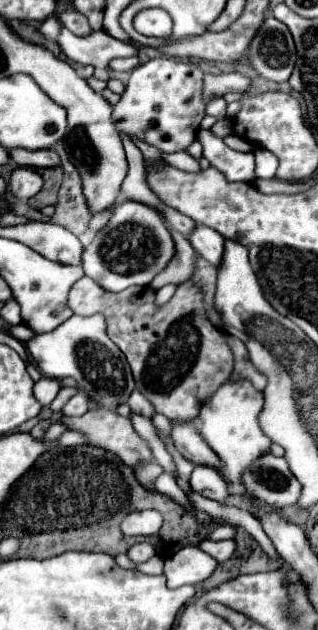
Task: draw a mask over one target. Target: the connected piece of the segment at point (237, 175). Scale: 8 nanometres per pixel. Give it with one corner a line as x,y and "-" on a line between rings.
199,129
197,133
201,145
203,145
203,157
211,161
213,167
217,167
227,181
245,181
253,183
255,177
255,157
253,153
239,153
225,145
221,137
217,137
211,129

